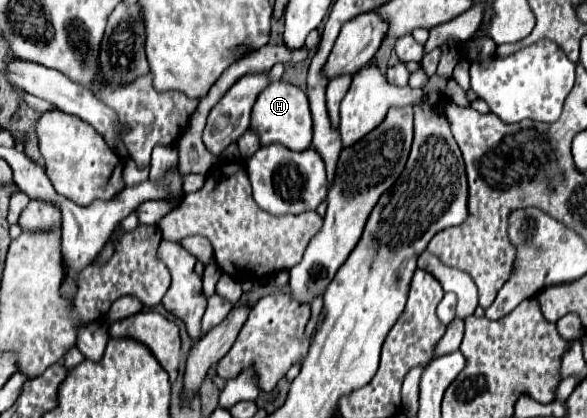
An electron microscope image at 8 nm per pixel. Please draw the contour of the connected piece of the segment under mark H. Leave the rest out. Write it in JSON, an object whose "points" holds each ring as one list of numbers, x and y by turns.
{"points":[[279,80,269,84,257,98,253,112,251,112,251,130,259,136,261,146,269,144,283,144,289,150,301,152,311,146,313,130,311,130,311,114,309,114,309,102,307,94,293,82]]}

